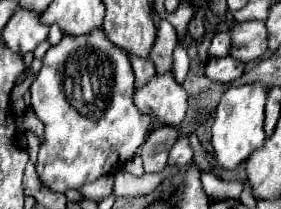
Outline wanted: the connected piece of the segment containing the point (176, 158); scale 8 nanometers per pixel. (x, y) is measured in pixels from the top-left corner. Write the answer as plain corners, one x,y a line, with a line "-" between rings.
180,137
168,155
168,165
176,165
176,167
186,167
192,161
192,147
188,143
188,137

